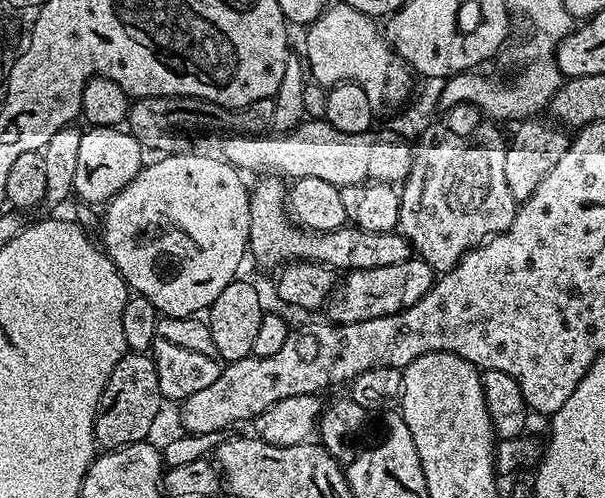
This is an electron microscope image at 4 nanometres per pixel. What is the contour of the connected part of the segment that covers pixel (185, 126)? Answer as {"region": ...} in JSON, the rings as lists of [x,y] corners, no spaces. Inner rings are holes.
{"region":[[[141,98],[131,103],[131,109],[127,111],[126,129],[138,142],[143,145],[144,151],[159,150],[160,155],[180,153],[184,149],[183,134],[190,130],[223,130],[219,132],[230,132],[231,134],[262,134],[272,129],[274,98],[265,100],[253,100],[253,104],[243,106],[240,110],[227,110],[218,106],[215,102],[203,102],[200,98]]]}

